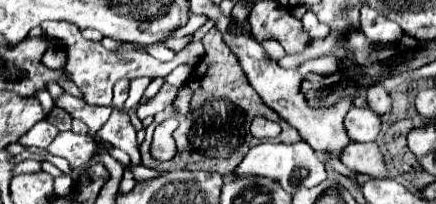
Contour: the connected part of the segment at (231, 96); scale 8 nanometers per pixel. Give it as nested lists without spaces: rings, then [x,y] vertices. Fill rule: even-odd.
[[[210,28],[206,32],[206,36],[202,38],[202,44],[206,48],[206,54],[204,54],[202,62],[198,64],[200,68],[194,70],[194,76],[188,82],[188,88],[192,90],[190,116],[180,116],[180,114],[176,114],[176,110],[172,106],[168,106],[168,112],[180,122],[172,134],[176,140],[176,156],[168,162],[158,162],[152,158],[152,154],[150,154],[152,132],[158,124],[158,120],[154,120],[148,126],[146,140],[142,144],[142,164],[156,168],[160,172],[166,172],[166,170],[210,170],[210,172],[228,174],[242,162],[246,152],[260,142],[250,134],[250,124],[252,124],[254,116],[264,116],[268,120],[278,122],[282,126],[282,134],[278,138],[280,142],[298,142],[300,140],[298,130],[294,130],[272,108],[268,108],[262,102],[262,98],[258,98],[254,88],[246,82],[242,66],[238,66],[238,58],[222,42],[222,34],[216,28]]]

